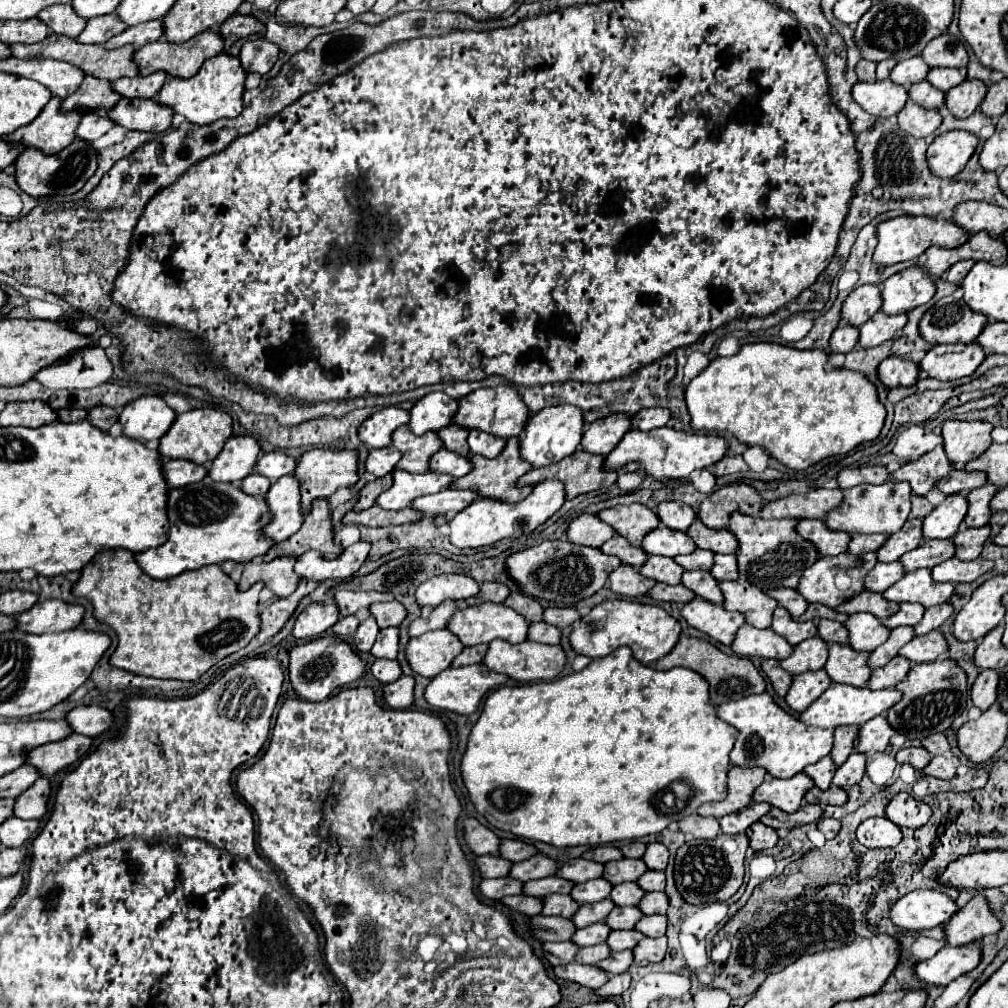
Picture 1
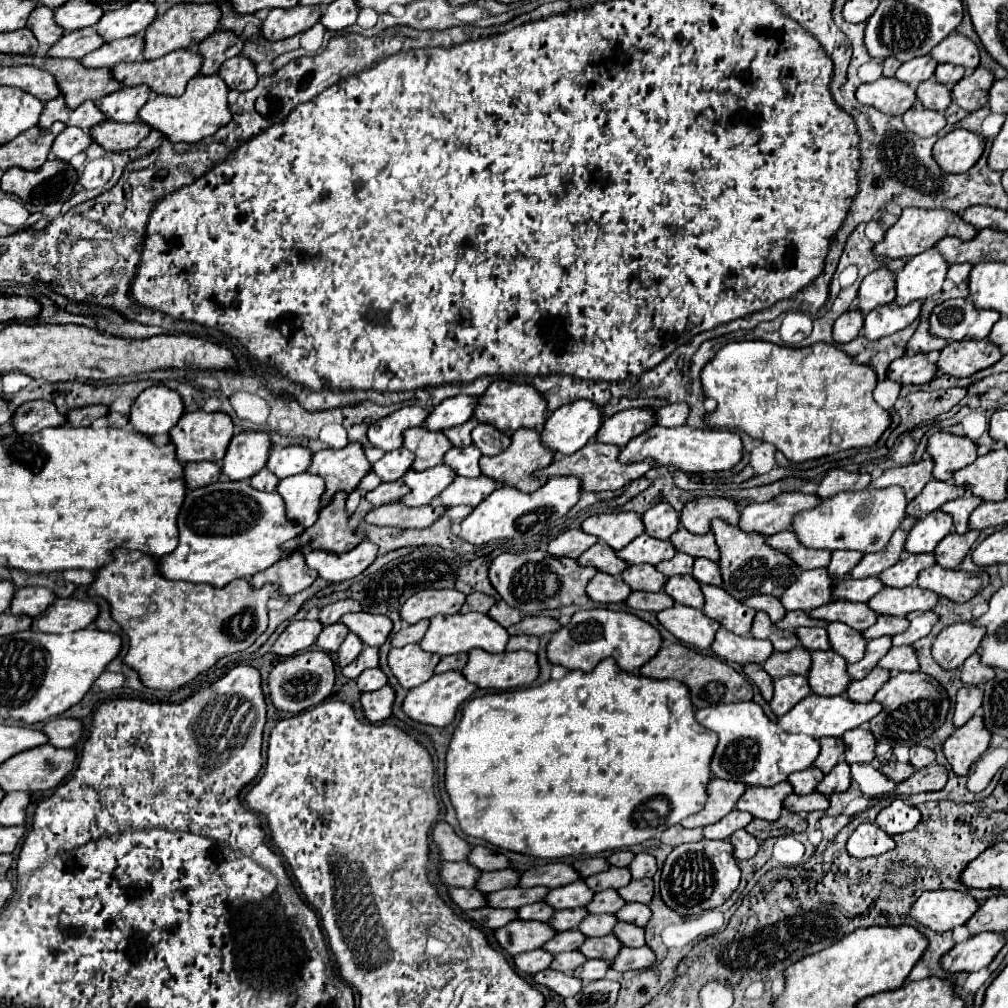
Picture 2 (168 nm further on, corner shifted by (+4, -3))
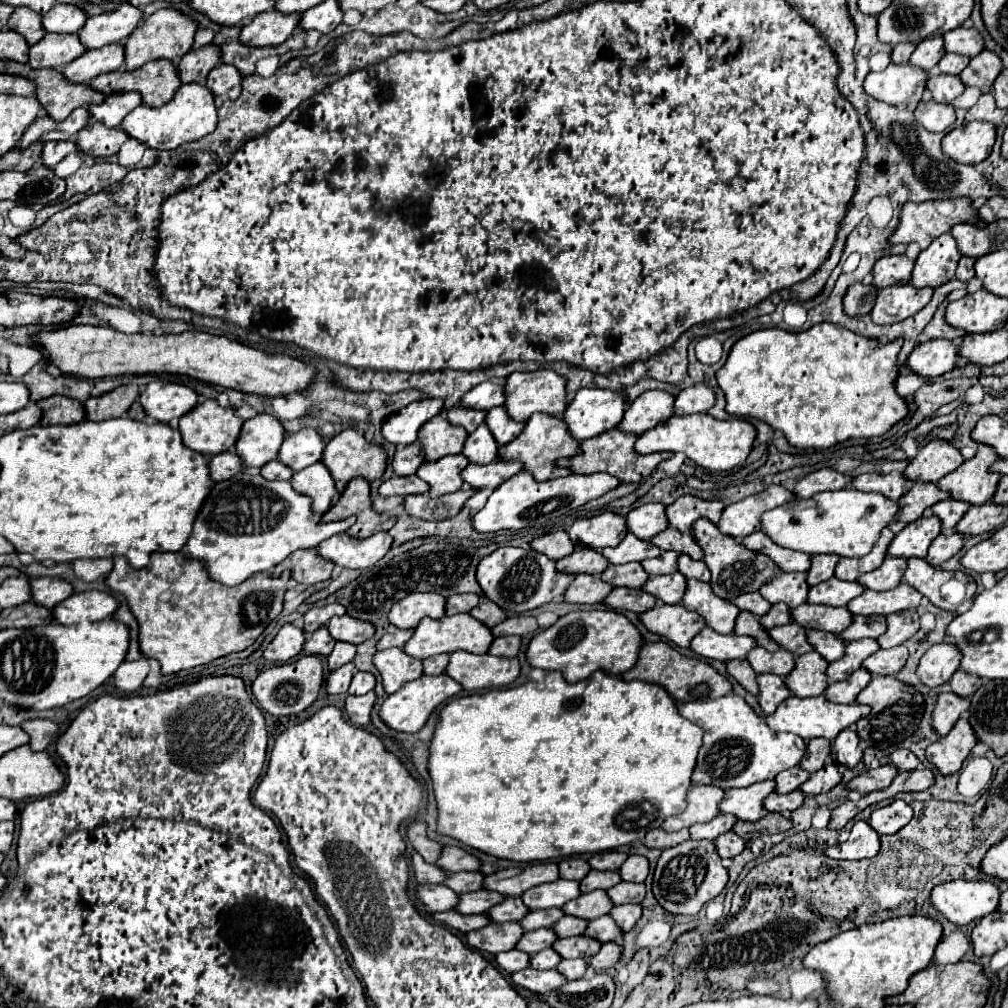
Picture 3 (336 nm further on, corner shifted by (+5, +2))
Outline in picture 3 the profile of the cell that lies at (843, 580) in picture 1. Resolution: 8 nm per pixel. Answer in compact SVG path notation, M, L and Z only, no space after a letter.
M782 573L766 581L758 593L770 603L786 603L788 607L798 607L806 603L806 573Z

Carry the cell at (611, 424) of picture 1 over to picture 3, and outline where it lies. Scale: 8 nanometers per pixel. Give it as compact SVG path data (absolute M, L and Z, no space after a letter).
M646 391L624 413L618 429L634 435L642 435L658 423L674 415L674 395L666 391Z

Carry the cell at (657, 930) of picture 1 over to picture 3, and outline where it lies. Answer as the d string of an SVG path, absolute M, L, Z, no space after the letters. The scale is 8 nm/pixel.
M602 915L602 917L594 919L594 921L588 921L588 927L586 927L586 931L582 935L590 937L590 939L596 939L600 943L620 941L622 939L622 931L614 925L610 915Z

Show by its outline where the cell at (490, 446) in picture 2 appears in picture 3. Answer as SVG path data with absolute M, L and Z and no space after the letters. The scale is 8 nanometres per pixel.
M494 407L488 411L488 417L486 417L486 425L488 429L492 431L494 439L498 441L498 445L508 445L514 437L518 437L524 429L524 423L518 423L518 421L512 421L506 413L504 407Z

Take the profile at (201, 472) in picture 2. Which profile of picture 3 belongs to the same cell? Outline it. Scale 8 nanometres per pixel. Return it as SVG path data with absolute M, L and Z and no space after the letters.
M226 451L210 459L210 475L214 481L226 481L244 469L236 451Z

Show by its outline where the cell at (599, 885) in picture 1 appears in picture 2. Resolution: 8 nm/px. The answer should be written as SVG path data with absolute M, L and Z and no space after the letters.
M579 880L579 882L551 890L551 894L547 894L545 902L557 910L563 910L563 908L587 906L593 900L593 896L595 896L595 892L583 880Z

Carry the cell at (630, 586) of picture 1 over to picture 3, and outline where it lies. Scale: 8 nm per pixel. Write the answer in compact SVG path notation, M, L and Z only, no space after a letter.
M576 575L574 581L564 591L566 603L600 603L612 585L600 581L598 575Z

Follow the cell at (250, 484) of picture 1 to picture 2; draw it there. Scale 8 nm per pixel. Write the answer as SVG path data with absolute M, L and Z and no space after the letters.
M267 468L259 470L259 472L251 478L251 486L253 486L255 490L265 490L265 492L273 492L275 486L277 486L277 482L279 482L279 480L275 480L275 476L273 476Z

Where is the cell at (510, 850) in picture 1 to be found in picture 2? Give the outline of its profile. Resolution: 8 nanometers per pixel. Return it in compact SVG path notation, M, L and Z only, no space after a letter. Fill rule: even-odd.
M475 846L467 858L467 862L471 862L473 866L477 866L483 872L489 870L503 870L509 866L509 858L497 850L491 850L487 846ZM503 866L503 868L499 868Z

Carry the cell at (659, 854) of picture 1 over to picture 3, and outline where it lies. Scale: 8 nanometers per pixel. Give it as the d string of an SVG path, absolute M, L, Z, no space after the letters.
M630 855L624 865L620 867L620 877L622 881L634 881L642 883L648 875L648 859L642 855Z

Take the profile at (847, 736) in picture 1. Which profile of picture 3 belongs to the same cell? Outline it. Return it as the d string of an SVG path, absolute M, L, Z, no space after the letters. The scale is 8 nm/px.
M810 739L806 743L806 755L800 761L800 767L808 773L816 773L824 767L830 757L830 741L828 739Z

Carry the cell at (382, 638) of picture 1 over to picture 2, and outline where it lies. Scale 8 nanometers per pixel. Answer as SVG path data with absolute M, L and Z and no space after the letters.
M365 646L363 652L349 664L343 668L343 674L351 680L355 680L363 670L367 668L377 668L379 666L379 648L377 646Z

